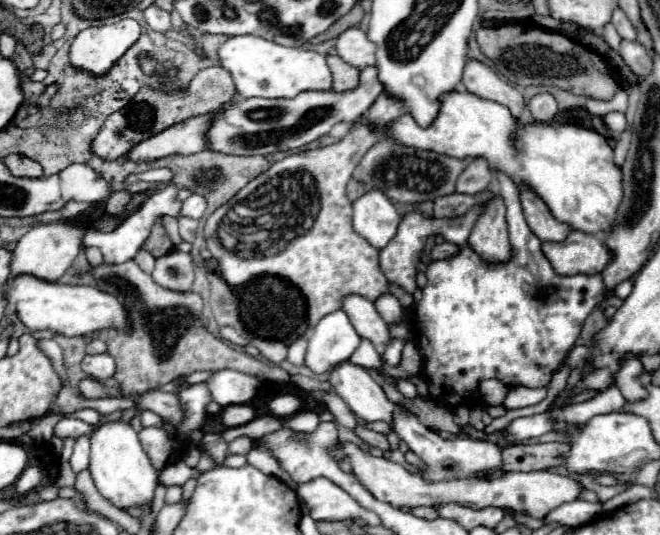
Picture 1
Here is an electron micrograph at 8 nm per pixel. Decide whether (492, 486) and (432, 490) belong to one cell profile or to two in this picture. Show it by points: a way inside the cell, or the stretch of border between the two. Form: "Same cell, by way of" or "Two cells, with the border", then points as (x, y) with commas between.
Same cell, by way of (462, 494)

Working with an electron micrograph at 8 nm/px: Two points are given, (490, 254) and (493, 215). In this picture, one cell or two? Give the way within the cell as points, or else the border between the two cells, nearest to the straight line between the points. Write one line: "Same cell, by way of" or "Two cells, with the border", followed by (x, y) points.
Same cell, by way of (488, 224)

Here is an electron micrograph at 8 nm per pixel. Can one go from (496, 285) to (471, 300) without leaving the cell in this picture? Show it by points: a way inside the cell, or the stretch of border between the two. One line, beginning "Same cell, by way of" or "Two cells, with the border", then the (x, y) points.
Same cell, by way of (483, 293)

